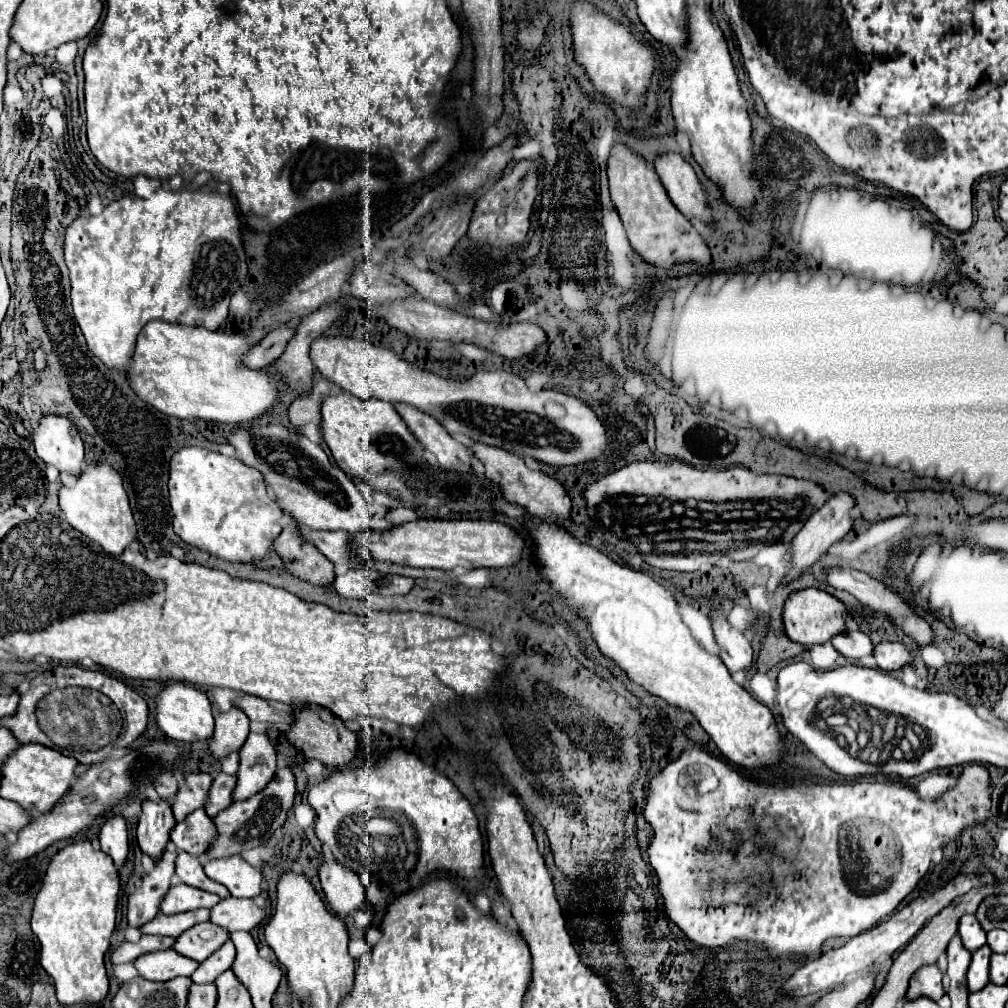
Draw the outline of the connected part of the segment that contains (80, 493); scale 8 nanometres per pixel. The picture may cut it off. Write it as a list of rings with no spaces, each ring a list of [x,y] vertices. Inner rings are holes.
[[[110,465],[84,467],[74,487],[60,489],[60,509],[66,521],[76,531],[96,541],[110,555],[122,553],[136,539],[136,521],[130,509],[128,495],[122,487],[120,475]]]

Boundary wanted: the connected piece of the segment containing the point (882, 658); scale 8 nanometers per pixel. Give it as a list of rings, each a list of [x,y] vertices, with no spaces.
[[[882,641],[874,647],[874,659],[882,671],[900,671],[908,665],[914,665],[910,649],[906,649],[902,643],[890,641]]]

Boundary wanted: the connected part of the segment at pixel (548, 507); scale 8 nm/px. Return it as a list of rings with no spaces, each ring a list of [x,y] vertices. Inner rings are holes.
[[[472,443],[470,449],[484,465],[484,479],[488,479],[492,485],[496,485],[508,503],[520,505],[526,515],[532,515],[538,519],[544,519],[546,515],[552,515],[554,521],[568,521],[570,519],[572,503],[570,503],[568,493],[560,485],[560,481],[556,481],[554,477],[550,477],[538,469],[530,469],[522,457],[508,453],[504,449],[482,445],[482,443]]]

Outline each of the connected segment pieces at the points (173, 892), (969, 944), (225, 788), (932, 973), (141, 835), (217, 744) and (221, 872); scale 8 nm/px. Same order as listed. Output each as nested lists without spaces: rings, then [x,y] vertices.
[[[180,883],[180,885],[170,887],[168,895],[164,897],[164,901],[160,905],[160,911],[166,915],[174,915],[174,913],[194,911],[194,909],[202,909],[202,907],[212,909],[212,905],[218,905],[220,901],[222,901],[222,897],[216,893],[208,893],[208,891]]]
[[[964,915],[960,919],[960,925],[958,925],[958,933],[962,937],[962,943],[968,951],[976,951],[980,949],[984,943],[986,943],[986,933],[984,929],[980,927],[980,923],[976,921],[974,915]]]
[[[218,773],[214,777],[214,783],[210,787],[210,797],[206,803],[206,813],[210,817],[216,817],[216,813],[228,809],[228,805],[232,805],[232,789],[236,787],[236,775],[226,775],[226,773]]]
[[[936,963],[932,965],[922,965],[910,979],[910,987],[906,993],[906,999],[916,999],[916,997],[930,997],[938,1001],[944,995],[944,985],[942,985],[942,971],[938,969]]]
[[[144,801],[136,829],[136,839],[142,853],[150,855],[152,859],[160,857],[170,843],[168,833],[172,833],[172,825],[176,825],[176,819],[172,817],[172,809],[166,801]]]
[[[232,707],[226,713],[216,713],[216,731],[210,743],[210,751],[214,757],[226,757],[232,751],[238,751],[242,747],[242,743],[248,737],[248,725],[250,719],[248,715],[244,715],[242,709]]]
[[[240,855],[206,861],[204,871],[210,879],[226,885],[232,897],[258,897],[262,893],[262,869],[250,865]]]

